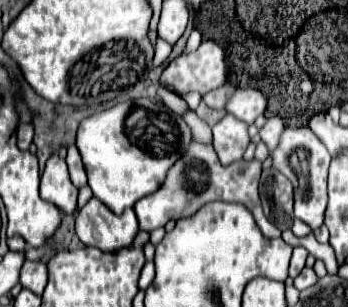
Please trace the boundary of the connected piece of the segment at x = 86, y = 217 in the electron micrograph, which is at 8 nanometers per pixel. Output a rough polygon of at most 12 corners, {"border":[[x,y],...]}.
{"border":[[97,197],[77,213],[77,237],[105,253],[139,233],[133,209],[115,215]]}

